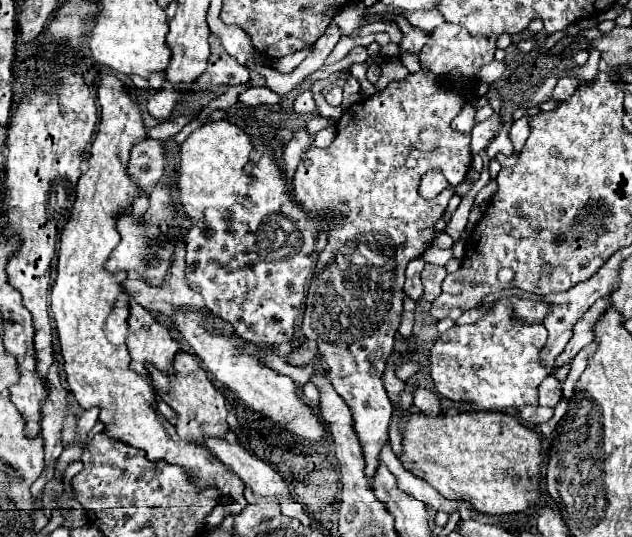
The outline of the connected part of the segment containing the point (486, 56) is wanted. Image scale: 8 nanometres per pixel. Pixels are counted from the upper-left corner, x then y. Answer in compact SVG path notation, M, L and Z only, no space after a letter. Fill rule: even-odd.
M443 23L439 25L437 29L433 29L429 33L429 41L427 45L421 49L419 53L419 61L421 61L421 71L417 73L409 73L405 79L401 81L391 81L383 93L375 93L355 105L351 105L349 109L343 111L341 119L337 121L337 135L333 139L333 143L325 149L319 149L319 147L311 147L307 153L305 153L305 161L307 163L301 163L295 171L295 179L293 179L293 189L295 189L295 201L299 203L301 209L309 211L309 213L319 213L325 221L329 221L325 225L325 231L329 235L327 239L327 247L319 253L319 259L317 259L317 267L315 267L315 273L307 285L307 297L305 297L305 315L303 315L303 333L307 339L313 339L317 341L317 347L319 347L319 355L323 357L323 361L329 365L329 381L333 385L333 389L343 397L343 401L347 403L347 407L351 409L351 415L353 415L353 427L355 427L355 433L357 433L357 439L361 443L361 449L363 449L363 457L365 457L365 475L367 475L367 483L371 487L371 479L375 477L375 471L379 467L379 453L383 449L383 445L389 441L389 423L391 423L391 417L393 417L393 403L389 401L387 397L387 391L383 387L383 371L385 371L385 363L387 363L387 357L391 355L393 351L393 343L395 343L395 333L399 329L399 323L401 323L401 313L403 313L403 283L405 283L405 267L411 259L417 259L421 257L433 243L435 239L435 223L441 219L441 215L445 213L447 209L447 203L449 199L453 197L455 193L455 185L459 185L467 171L471 169L471 149L469 149L469 141L471 141L471 135L459 135L457 131L451 129L451 121L461 113L461 109L473 99L475 95L475 79L481 71L481 67L485 63L491 63L493 61L493 55L495 55L495 49L497 49L497 37L495 35L469 35L465 31L465 27L459 27L459 25L451 25L451 23ZM451 71L461 71L461 77L459 79L453 79L449 77ZM431 169L439 169L445 179L449 181L449 187L443 189L435 199L423 199L419 195L419 183L421 183L421 177L431 171Z

